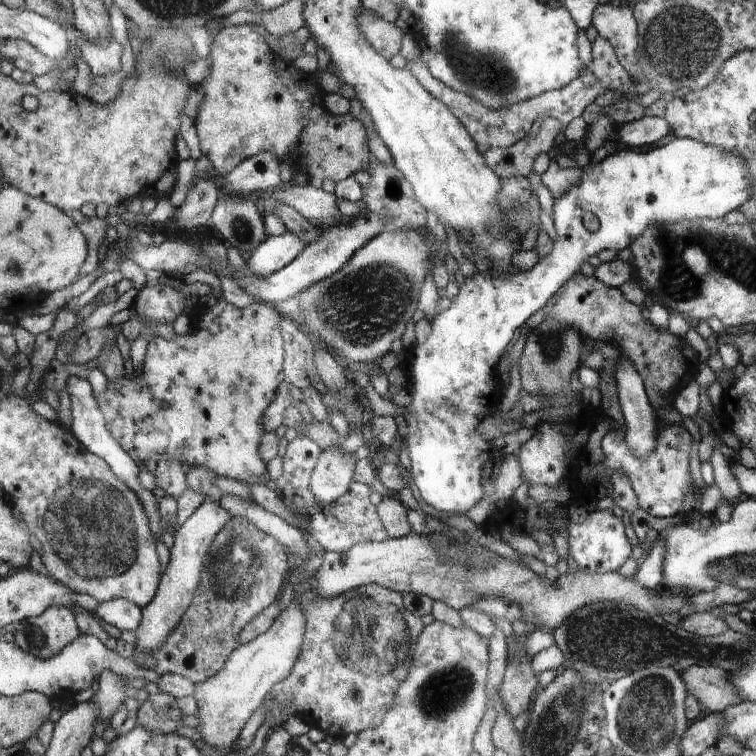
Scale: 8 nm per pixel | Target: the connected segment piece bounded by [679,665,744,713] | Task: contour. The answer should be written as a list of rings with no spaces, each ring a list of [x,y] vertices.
[[[690,666],[679,674],[687,692],[710,713],[744,701],[729,684],[729,674],[715,667]]]

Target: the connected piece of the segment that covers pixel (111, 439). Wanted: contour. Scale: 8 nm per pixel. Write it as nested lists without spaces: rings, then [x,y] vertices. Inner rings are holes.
[[[72,377],[68,381],[67,390],[73,402],[73,418],[75,421],[72,424],[72,428],[74,432],[76,432],[78,439],[80,439],[90,451],[93,451],[95,455],[104,458],[110,464],[114,473],[118,477],[121,477],[128,486],[132,489],[139,489],[136,460],[124,450],[120,442],[110,431],[106,416],[102,411],[97,394],[94,393],[92,384],[90,384],[87,379]]]

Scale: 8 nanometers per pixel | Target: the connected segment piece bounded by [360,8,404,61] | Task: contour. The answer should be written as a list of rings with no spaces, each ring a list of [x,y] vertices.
[[[364,8],[360,26],[366,43],[387,61],[400,53],[404,34],[395,23],[386,22],[376,12]]]

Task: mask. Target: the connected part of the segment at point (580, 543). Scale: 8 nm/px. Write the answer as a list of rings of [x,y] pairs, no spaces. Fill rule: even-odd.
[[[574,505],[567,506],[568,551],[576,562],[576,568],[593,574],[618,571],[632,552],[622,522],[612,511],[596,510],[590,513]]]

